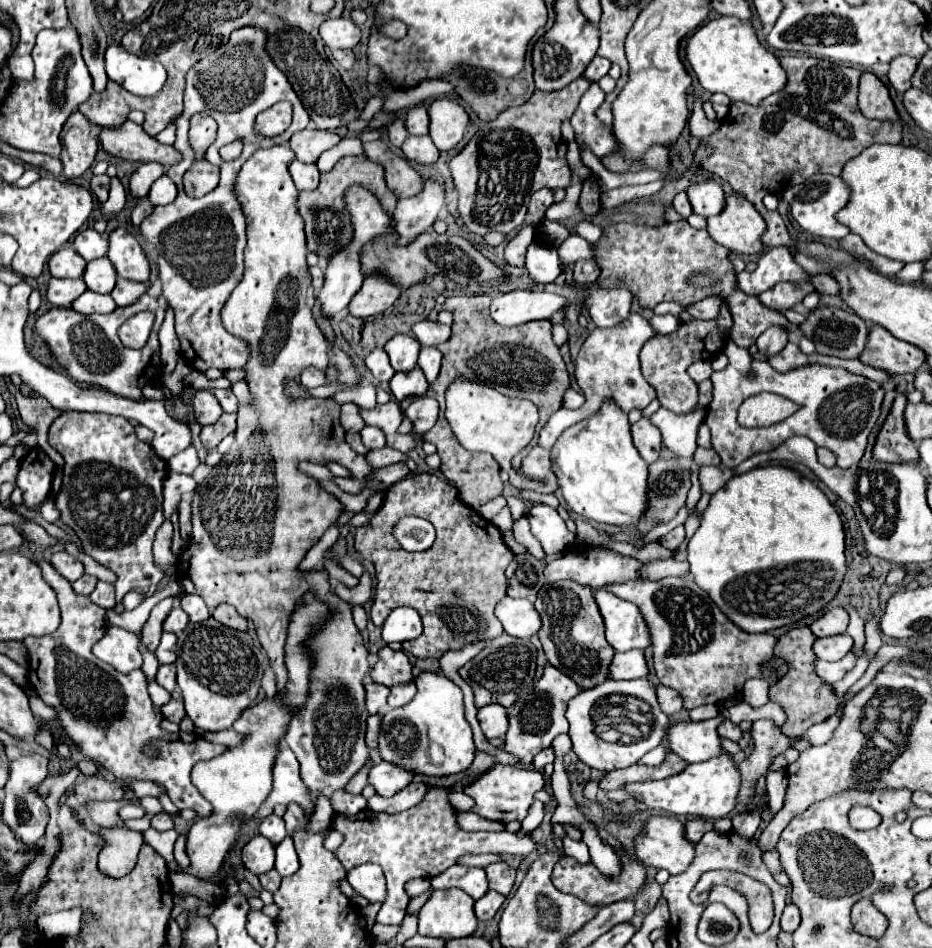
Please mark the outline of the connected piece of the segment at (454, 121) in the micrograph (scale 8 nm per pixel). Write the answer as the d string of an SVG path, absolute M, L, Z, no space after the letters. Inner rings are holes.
M435 99L429 105L429 137L441 151L455 147L463 139L467 123L465 109L451 99Z

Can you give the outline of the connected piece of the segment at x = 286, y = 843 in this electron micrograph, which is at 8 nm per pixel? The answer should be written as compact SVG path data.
M285 837L285 839L275 847L275 853L277 853L275 869L279 871L279 875L287 877L287 875L293 875L293 873L299 869L299 859L297 859L297 853L295 853L293 839L291 839L291 837Z

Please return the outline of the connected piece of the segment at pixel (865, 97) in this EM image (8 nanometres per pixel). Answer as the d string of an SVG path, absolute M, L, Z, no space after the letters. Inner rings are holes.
M867 71L861 73L857 99L859 99L861 113L869 119L879 119L879 121L897 121L899 119L887 87L873 73L867 73Z

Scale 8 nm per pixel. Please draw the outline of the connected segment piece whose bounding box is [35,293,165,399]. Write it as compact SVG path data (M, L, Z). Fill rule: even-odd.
M145 293L141 295L141 299L137 299L137 303L129 307L117 307L113 313L107 313L107 315L81 315L81 313L75 313L73 309L51 309L37 319L35 333L57 355L57 361L73 381L99 383L107 391L122 397L141 399L143 397L141 387L147 381L151 381L153 375L161 369L157 331L163 323L163 317L165 317L165 309L159 303L159 299ZM147 309L157 315L147 345L139 351L123 347L117 337L117 329L123 325L125 319Z

